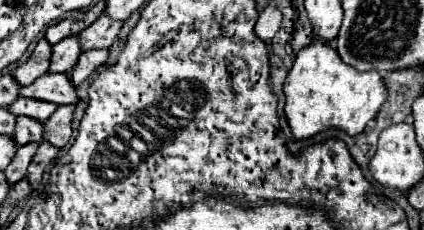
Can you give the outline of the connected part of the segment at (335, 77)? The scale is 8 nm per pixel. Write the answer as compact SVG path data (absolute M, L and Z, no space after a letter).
M312 42L298 52L294 66L284 80L284 94L284 114L294 140L312 138L328 128L358 136L364 132L366 124L376 118L388 96L386 84L378 72L358 72L346 66L338 58L338 52L332 46L322 46L322 42Z

